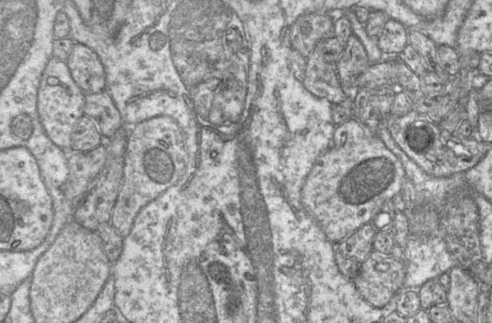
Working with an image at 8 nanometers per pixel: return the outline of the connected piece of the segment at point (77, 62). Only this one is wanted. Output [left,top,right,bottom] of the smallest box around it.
[66,42,106,94]

